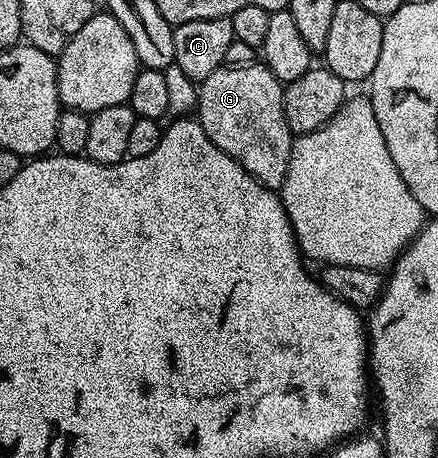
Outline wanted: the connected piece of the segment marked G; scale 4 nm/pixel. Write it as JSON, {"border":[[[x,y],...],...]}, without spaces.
{"border":[[[254,63],[243,67],[225,65],[211,71],[211,75],[207,75],[207,79],[200,82],[197,90],[195,117],[201,122],[203,131],[209,136],[211,143],[215,143],[215,147],[231,155],[231,159],[241,164],[261,185],[274,191],[280,190],[287,175],[295,134],[290,131],[285,118],[283,82],[265,64]]]}

